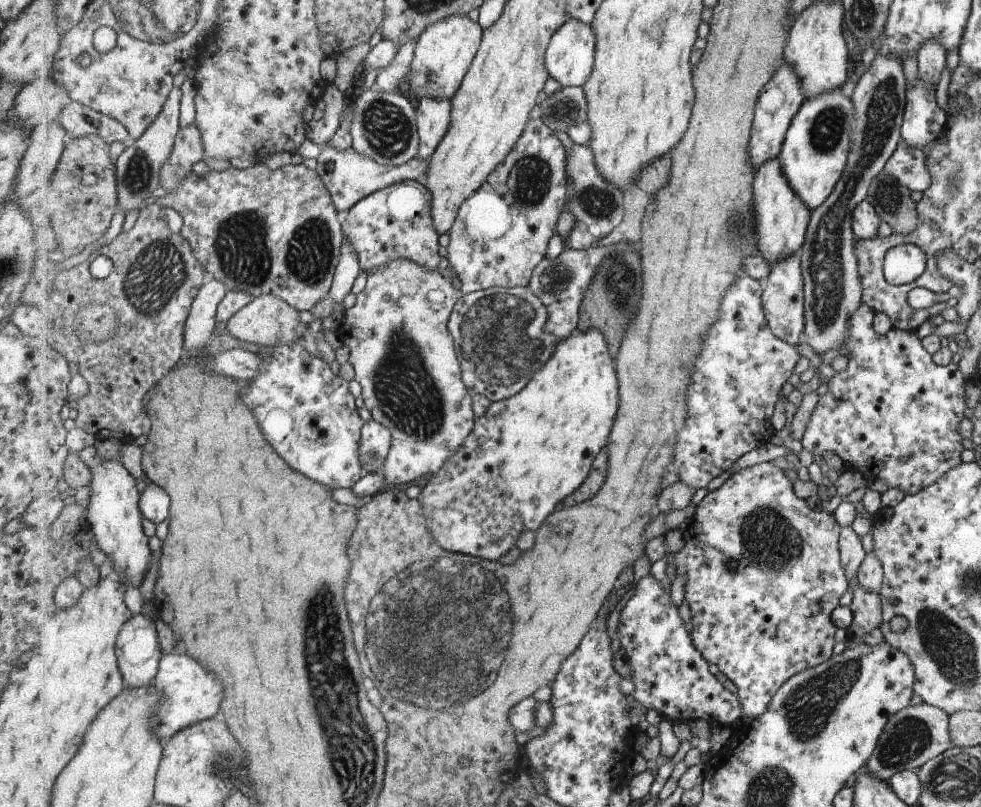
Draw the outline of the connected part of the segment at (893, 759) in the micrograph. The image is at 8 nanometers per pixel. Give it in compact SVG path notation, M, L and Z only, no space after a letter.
M927 703L907 705L901 711L895 712L887 720L878 747L875 748L866 768L869 768L873 776L879 776L881 780L888 781L896 772L921 768L927 760L941 756L952 747L950 716L951 713L943 712L942 708Z

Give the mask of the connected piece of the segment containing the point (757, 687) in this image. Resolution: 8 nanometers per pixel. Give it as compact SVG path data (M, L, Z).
M769 461L740 469L733 473L718 489L709 491L696 507L693 520L695 524L701 526L697 544L684 543L685 545L678 552L666 554L666 568L671 564L677 565L682 569L677 572L677 576L682 575L683 572L687 576L684 589L685 598L689 602L692 614L691 633L695 648L702 652L703 658L709 664L716 664L719 670L736 685L737 694L742 701L746 716L761 716L763 712L767 712L771 700L790 678L806 669L827 662L833 656L837 626L835 626L835 622L833 624L831 614L839 606L839 602L847 594L847 590L851 588L846 572L843 572L843 563L840 557L842 526L833 513L815 510L807 504L807 500L799 498L795 490L795 483L787 478L785 470L777 468Z

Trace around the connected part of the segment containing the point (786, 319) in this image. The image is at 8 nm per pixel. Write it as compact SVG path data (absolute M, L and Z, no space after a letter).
M800 250L785 260L777 260L773 263L771 276L765 283L764 289L764 308L771 330L773 330L775 336L793 345L799 345L799 338L801 338L806 327L805 280L803 278L801 253Z

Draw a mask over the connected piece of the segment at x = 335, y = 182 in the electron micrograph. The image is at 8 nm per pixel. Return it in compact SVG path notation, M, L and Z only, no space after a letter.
M331 146L323 148L317 159L316 169L326 182L327 188L330 189L335 206L344 216L360 200L374 192L379 192L388 186L399 184L399 182L407 182L407 180L424 181L429 168L431 168L431 159L421 160L421 158L415 158L401 166L387 166L379 164L377 160L363 154L363 152L357 152L353 146L345 150L339 150L339 148Z

